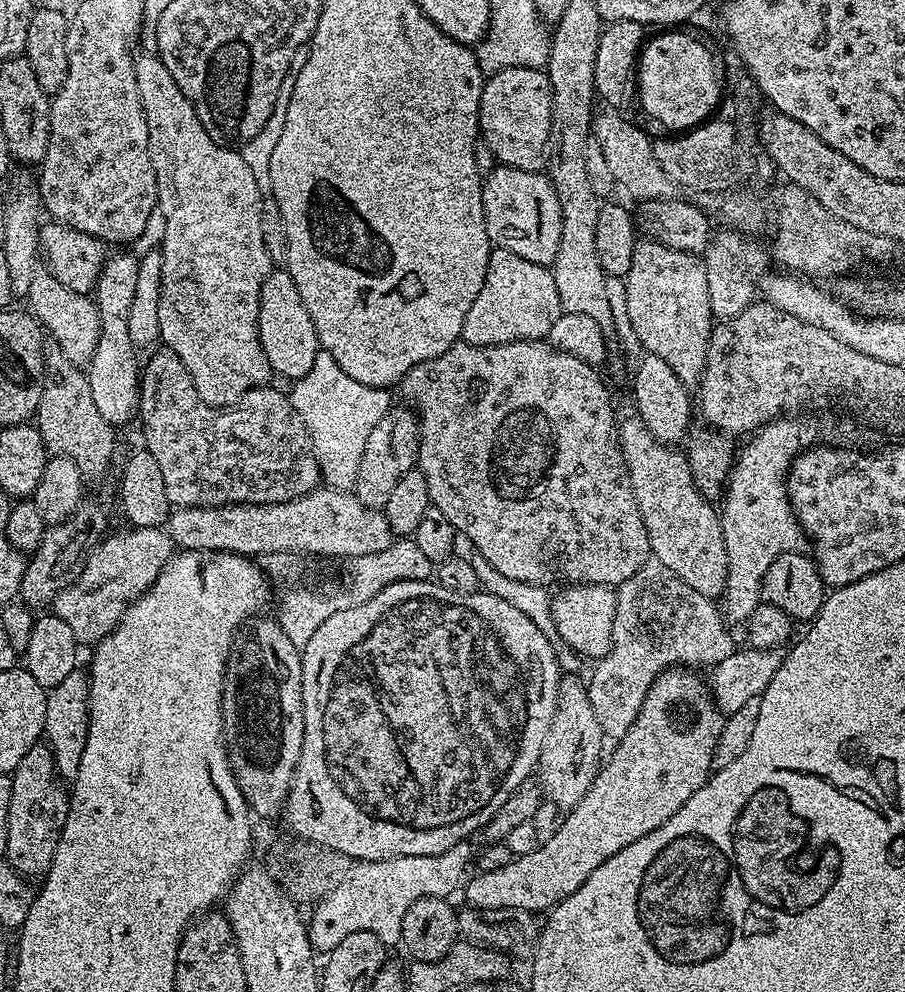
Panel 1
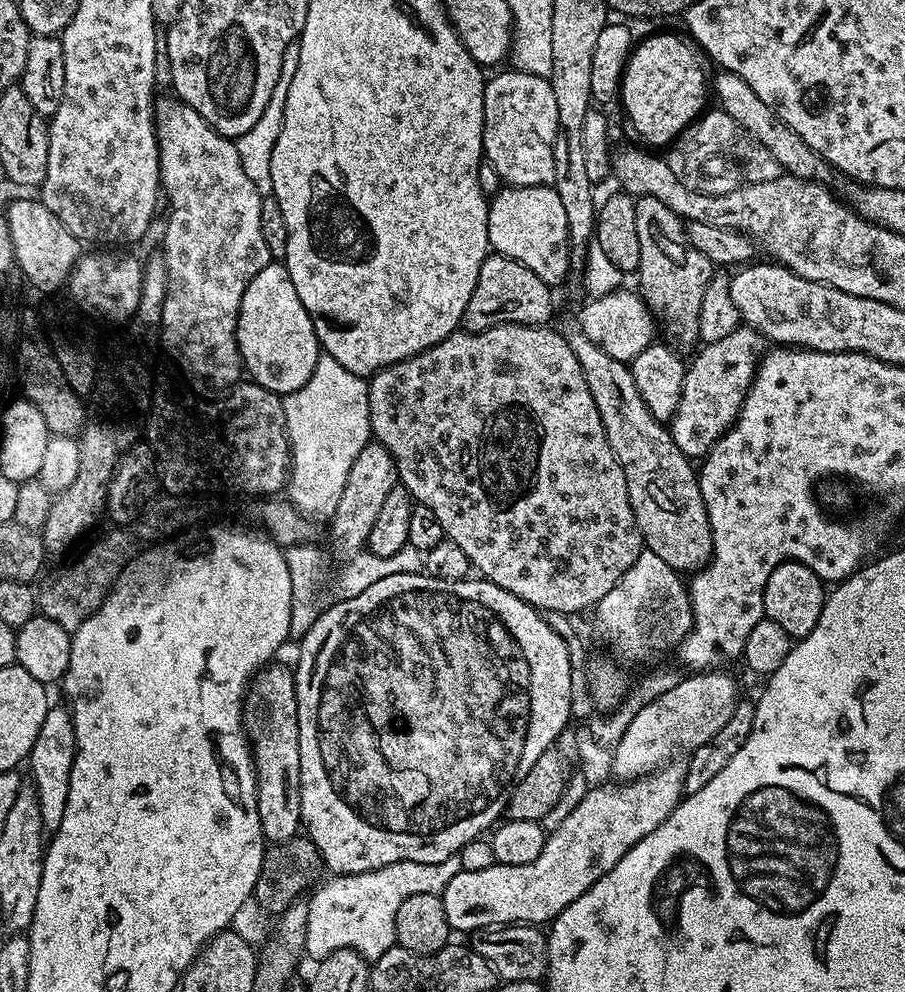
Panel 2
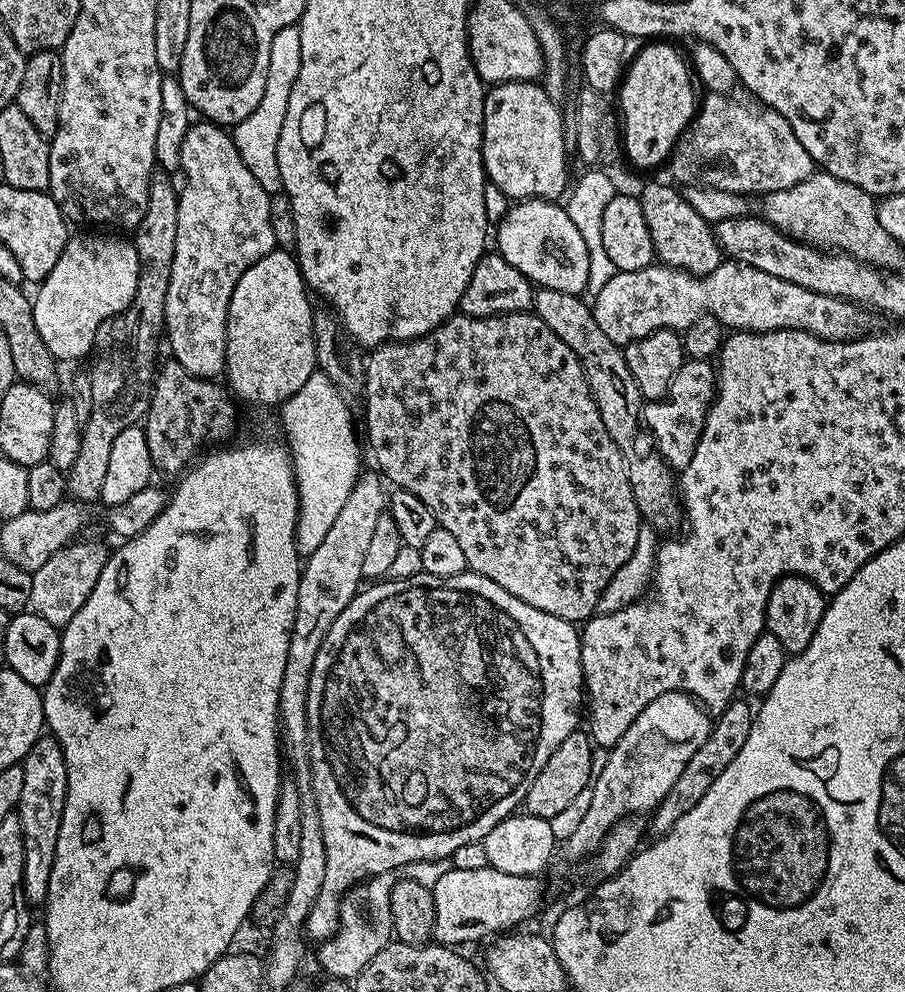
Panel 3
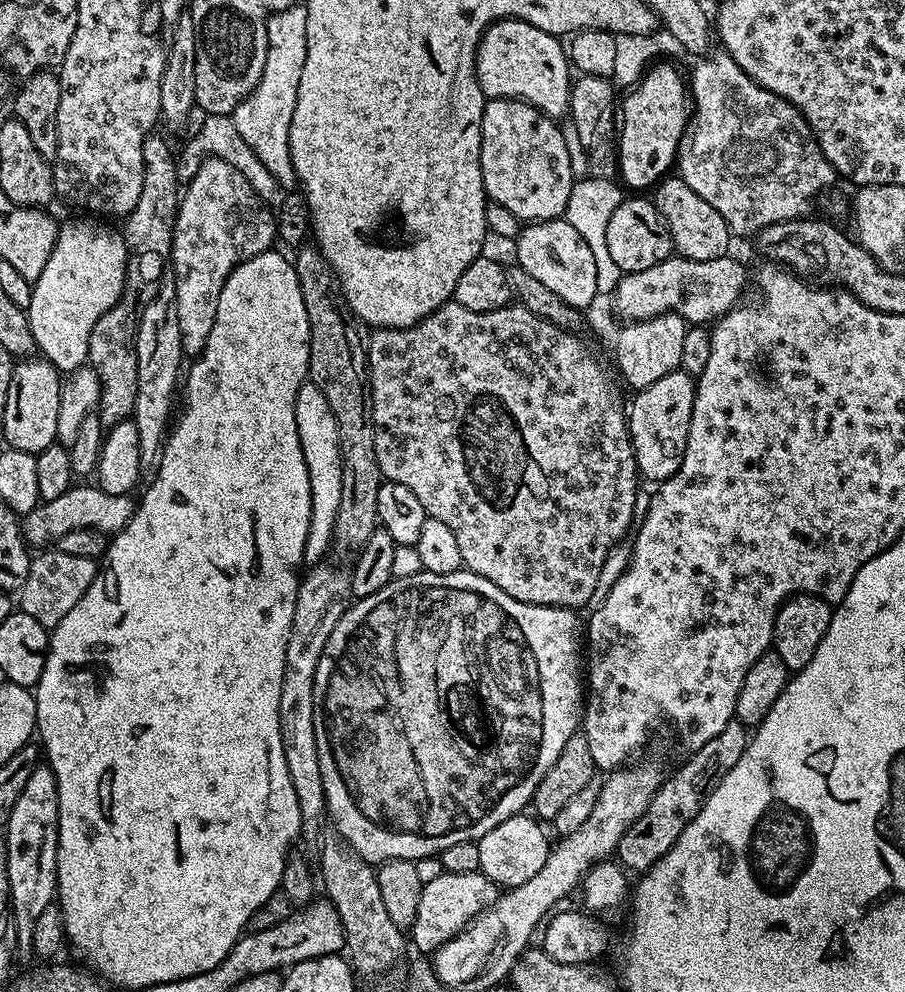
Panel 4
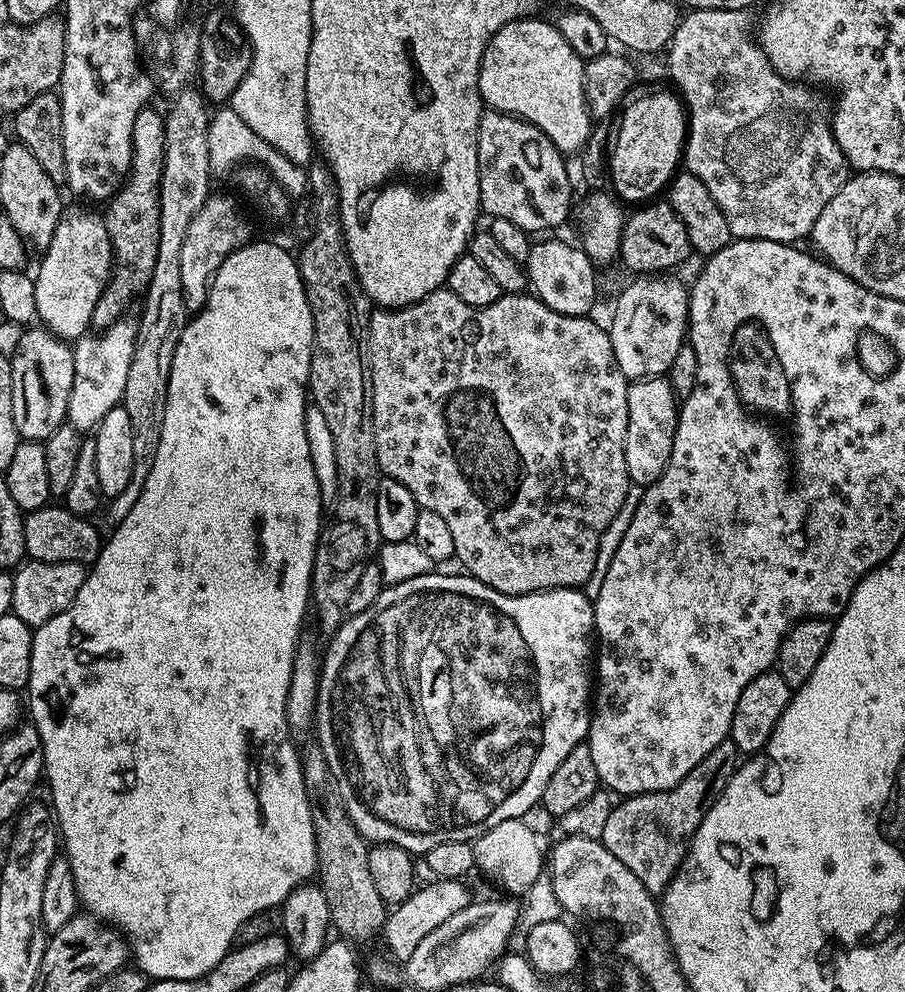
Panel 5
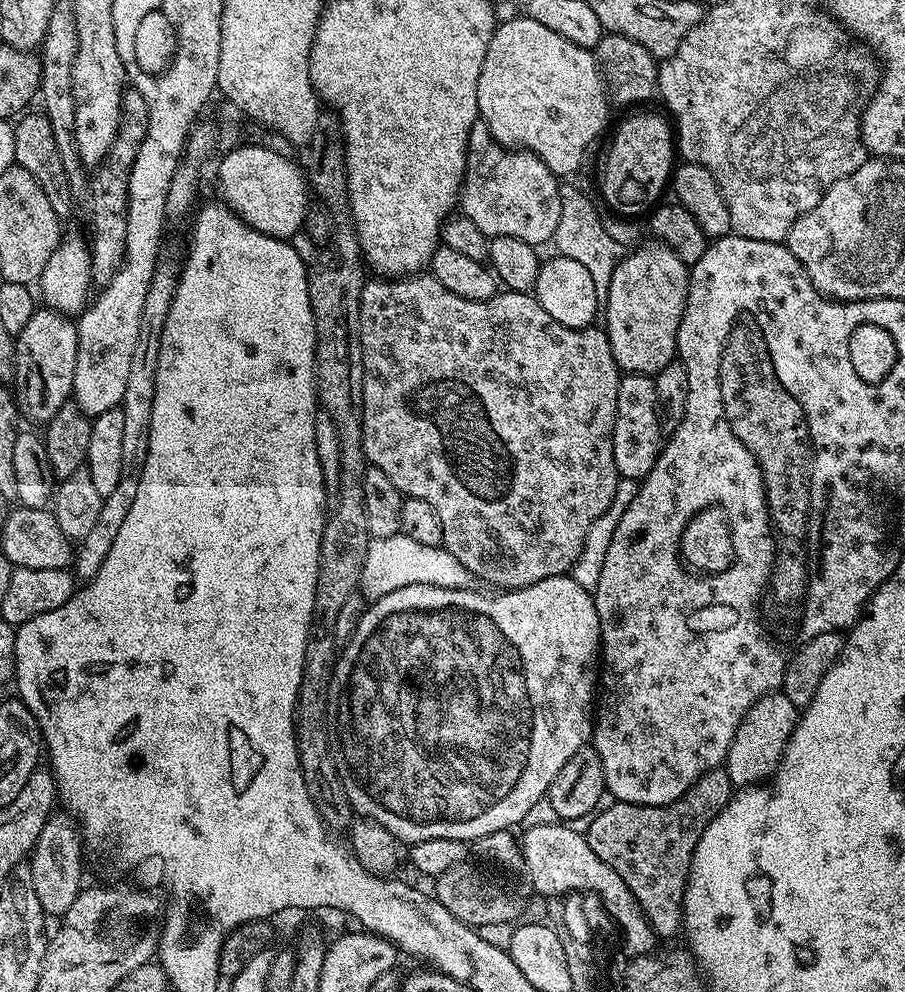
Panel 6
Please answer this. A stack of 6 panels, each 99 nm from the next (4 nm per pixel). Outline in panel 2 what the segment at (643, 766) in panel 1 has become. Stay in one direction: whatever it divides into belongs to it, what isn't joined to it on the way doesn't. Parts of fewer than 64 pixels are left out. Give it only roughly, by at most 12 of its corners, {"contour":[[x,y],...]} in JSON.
{"contour":[[683,763],[592,788],[525,865],[460,871],[453,933],[544,926],[686,793]]}

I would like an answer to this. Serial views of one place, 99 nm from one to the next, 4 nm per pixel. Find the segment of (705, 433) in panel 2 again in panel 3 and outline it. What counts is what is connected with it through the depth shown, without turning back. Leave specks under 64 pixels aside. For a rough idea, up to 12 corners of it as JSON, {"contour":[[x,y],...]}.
{"contour":[[688,358],[643,427],[669,468],[694,458],[716,368]]}

